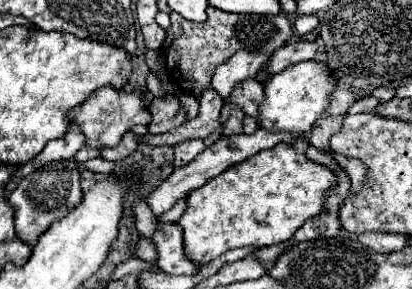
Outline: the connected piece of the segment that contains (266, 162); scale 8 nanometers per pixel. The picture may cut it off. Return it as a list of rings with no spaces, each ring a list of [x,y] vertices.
[[[288,144],[262,150],[190,192],[186,210],[178,220],[184,234],[184,254],[192,264],[200,266],[232,248],[288,242],[308,218],[322,210],[322,202],[332,184],[336,184],[332,170],[310,162],[306,154],[296,152]]]

